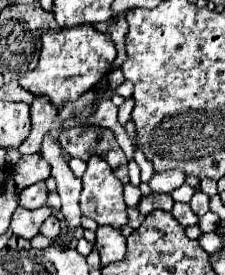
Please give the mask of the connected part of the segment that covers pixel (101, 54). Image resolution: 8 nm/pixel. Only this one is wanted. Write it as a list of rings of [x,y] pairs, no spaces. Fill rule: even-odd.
[[[77,25],[73,29],[47,31],[41,37],[41,53],[39,63],[33,71],[23,73],[19,77],[19,85],[33,93],[35,97],[47,97],[57,109],[67,101],[77,101],[83,93],[93,89],[93,83],[109,71],[117,51],[109,39],[109,35],[99,33],[91,25]]]

